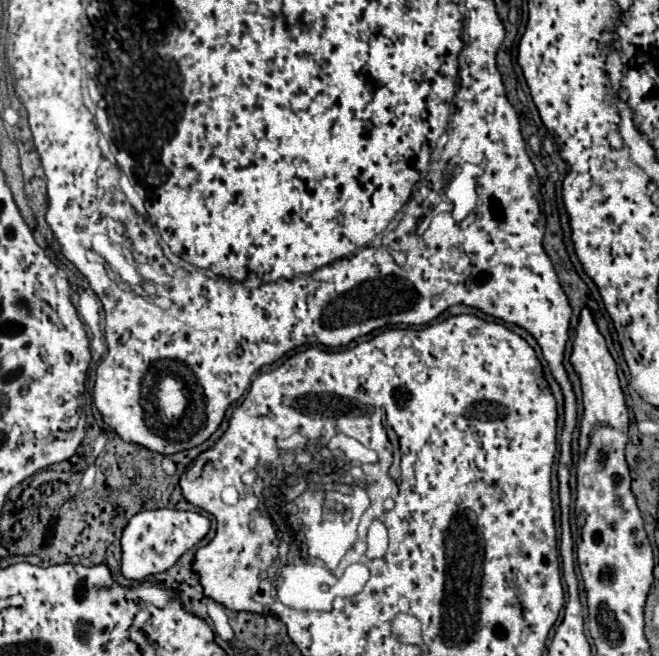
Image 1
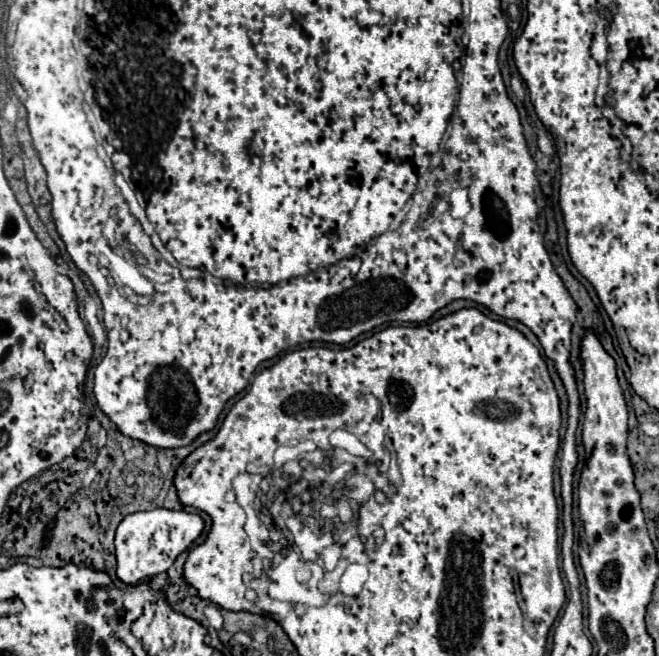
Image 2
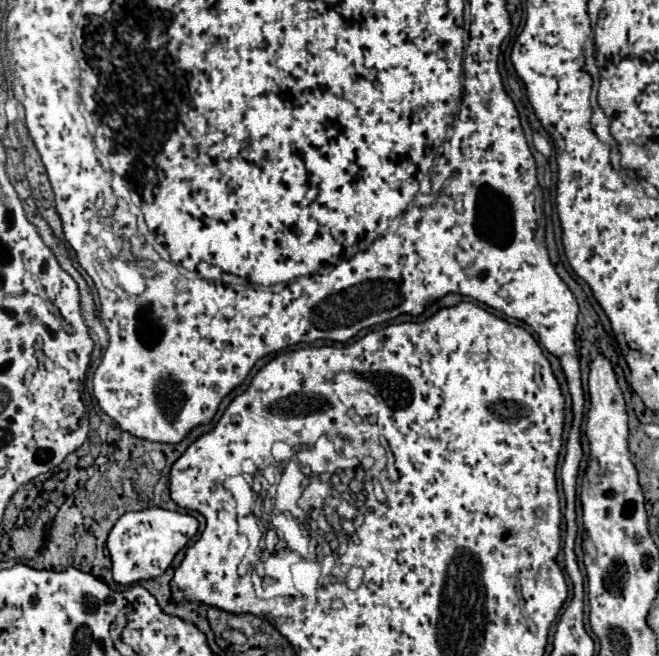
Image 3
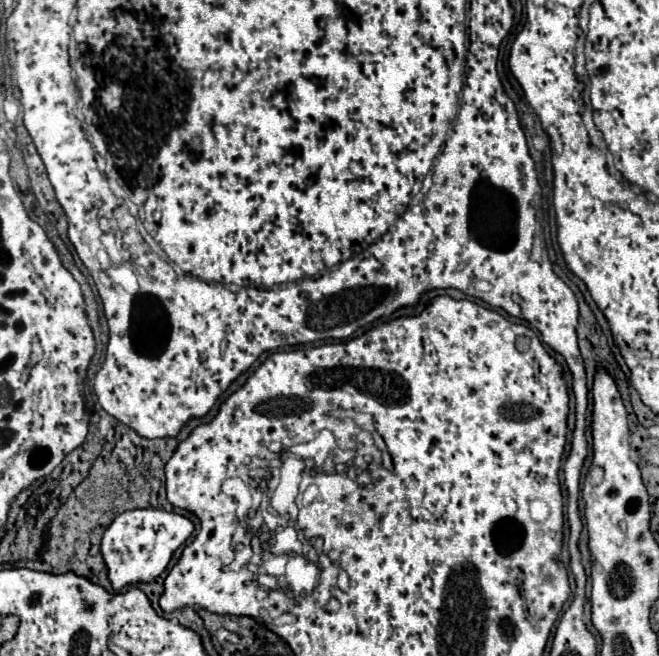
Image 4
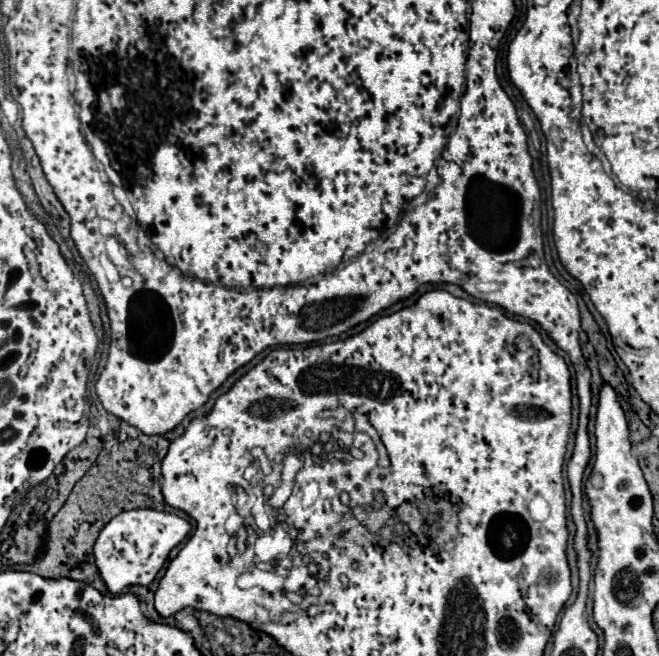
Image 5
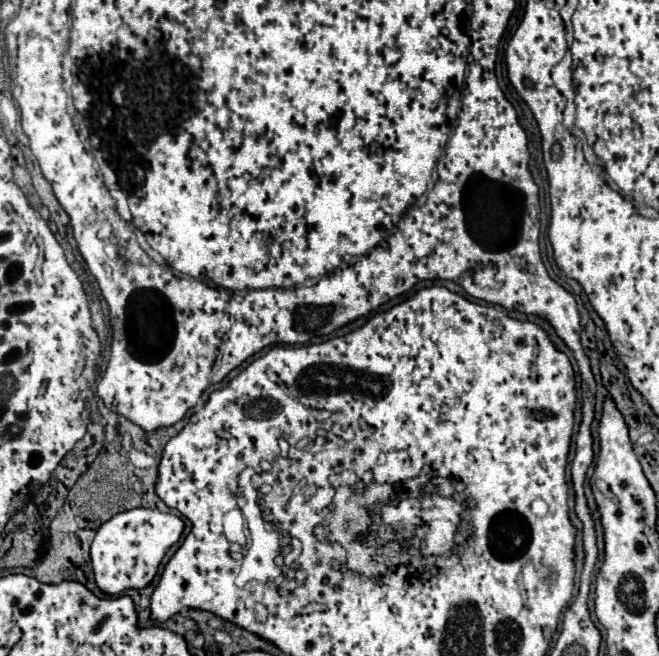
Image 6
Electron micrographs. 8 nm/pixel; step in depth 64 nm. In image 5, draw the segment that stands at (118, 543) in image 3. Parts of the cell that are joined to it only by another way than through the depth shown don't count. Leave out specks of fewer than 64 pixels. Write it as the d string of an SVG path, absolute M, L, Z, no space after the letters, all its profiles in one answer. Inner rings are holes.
M138 508L114 516L100 530L94 542L94 560L100 578L104 580L106 588L112 594L118 594L128 586L148 586L156 578L162 564L166 562L170 550L176 544L180 544L188 532L190 532L188 520L176 514L158 512L154 508Z

